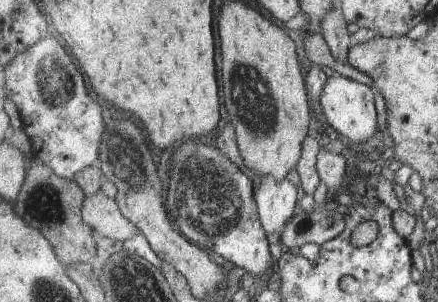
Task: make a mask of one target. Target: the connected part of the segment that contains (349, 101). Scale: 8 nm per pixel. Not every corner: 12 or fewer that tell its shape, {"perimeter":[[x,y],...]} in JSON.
{"perimeter":[[336,73],[319,97],[325,121],[344,141],[379,131],[376,87]]}

